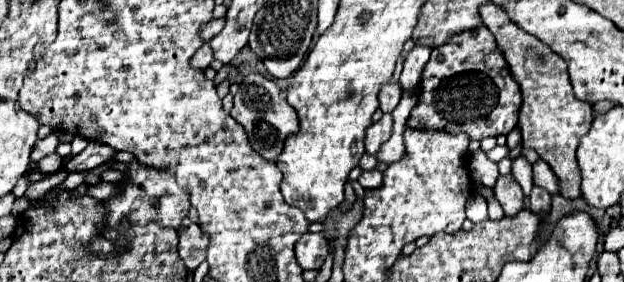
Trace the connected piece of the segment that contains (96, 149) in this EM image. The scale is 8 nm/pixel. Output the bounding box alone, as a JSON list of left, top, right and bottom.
[65,141,117,171]

